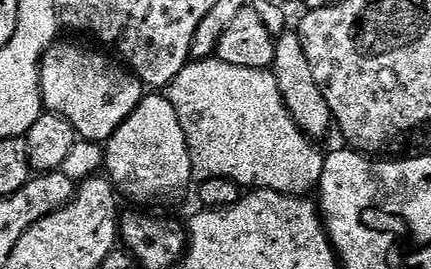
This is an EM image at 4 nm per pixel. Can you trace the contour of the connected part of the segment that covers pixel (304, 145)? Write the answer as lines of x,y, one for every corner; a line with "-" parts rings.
217,56
188,61
175,79
165,87
165,97
177,111
177,120
185,128
189,144
191,172
196,179
224,178
233,180
240,188
272,190
278,194
307,196
318,187
323,171
324,151
319,151
314,141
291,119
285,108
281,88
270,70
237,68
225,64

